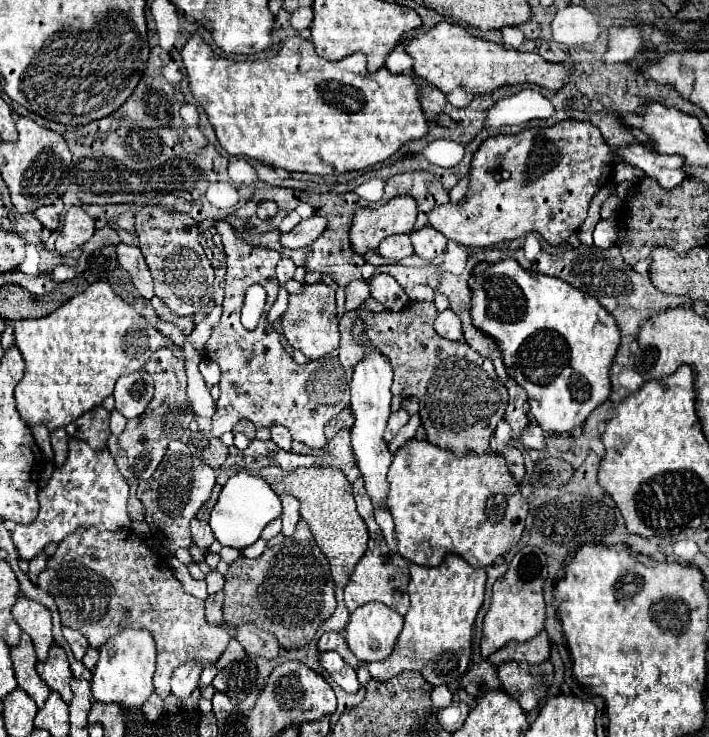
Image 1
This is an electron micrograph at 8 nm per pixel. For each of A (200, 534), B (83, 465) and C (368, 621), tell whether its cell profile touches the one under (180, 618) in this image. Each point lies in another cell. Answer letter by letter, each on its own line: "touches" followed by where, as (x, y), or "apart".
A: apart
B: touches (92, 528)
C: apart

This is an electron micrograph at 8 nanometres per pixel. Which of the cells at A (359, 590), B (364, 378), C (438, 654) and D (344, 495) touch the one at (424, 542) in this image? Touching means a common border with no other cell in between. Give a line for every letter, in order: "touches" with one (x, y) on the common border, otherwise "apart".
A: touches (402, 556)
B: touches (388, 482)
C: touches (444, 559)
D: apart

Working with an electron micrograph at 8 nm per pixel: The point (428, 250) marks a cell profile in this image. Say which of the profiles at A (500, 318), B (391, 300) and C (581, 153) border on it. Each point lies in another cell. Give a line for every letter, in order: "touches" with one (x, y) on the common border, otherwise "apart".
A: apart
B: apart
C: touches (438, 230)

